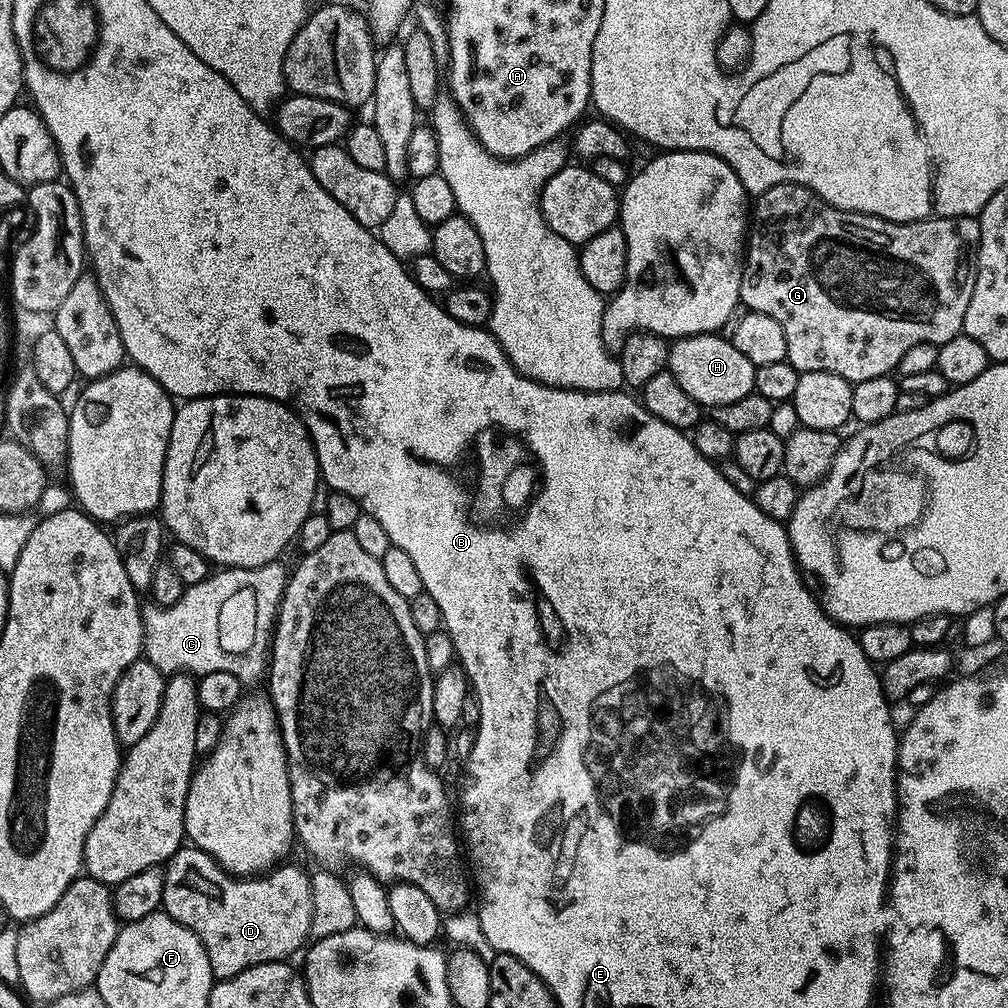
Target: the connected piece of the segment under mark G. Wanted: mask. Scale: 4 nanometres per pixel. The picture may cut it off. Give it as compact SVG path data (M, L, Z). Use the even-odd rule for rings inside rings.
M779 184L770 190L759 193L750 208L750 223L748 226L746 251L744 253L744 273L742 274L742 286L740 287L740 304L749 312L770 314L770 318L774 318L774 322L778 322L778 326L782 326L782 334L786 334L787 361L789 364L794 365L799 372L829 372L830 374L838 374L842 378L846 378L849 384L854 385L858 382L866 382L866 378L878 378L879 376L895 373L902 362L902 354L906 354L906 350L910 350L910 346L918 346L919 344L939 346L950 342L950 338L961 335L964 319L966 318L966 306L970 306L970 298L974 294L974 282L976 281L974 265L979 247L980 222L976 216L934 216L926 220L911 220L905 224L899 224L893 220L883 220L880 216L867 216L861 212L847 212L841 208L835 208L832 204L827 204L821 196L815 196L809 188L804 188L800 184Z

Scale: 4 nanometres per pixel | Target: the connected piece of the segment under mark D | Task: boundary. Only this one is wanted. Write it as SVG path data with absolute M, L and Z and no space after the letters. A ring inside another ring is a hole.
M182 846L167 861L164 868L163 911L200 939L216 980L225 980L259 964L287 961L292 958L288 956L305 947L304 939L309 939L312 930L312 882L309 873L304 873L298 865L283 864L276 866L281 868L273 867L259 878L237 878L225 872L210 854L195 846Z

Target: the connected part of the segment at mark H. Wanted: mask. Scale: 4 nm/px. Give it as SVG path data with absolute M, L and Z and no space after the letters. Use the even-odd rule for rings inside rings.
M720 334L681 336L668 349L667 371L678 378L678 386L682 386L694 402L708 410L738 402L738 398L746 398L754 392L756 365L732 345L731 339L722 337Z

